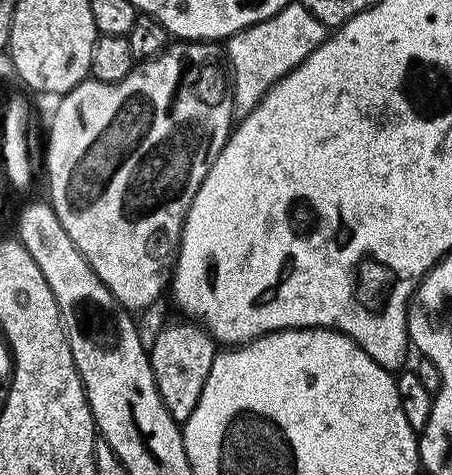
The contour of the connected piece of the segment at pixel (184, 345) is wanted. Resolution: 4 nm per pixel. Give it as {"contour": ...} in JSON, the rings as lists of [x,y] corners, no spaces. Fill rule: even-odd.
{"contour":[[[193,321],[180,322],[167,324],[153,343],[151,339],[148,352],[159,397],[173,420],[183,425],[191,413],[195,413],[195,405],[199,405],[199,393],[203,393],[203,385],[207,385],[207,373],[211,373],[219,347],[204,327]]]}

